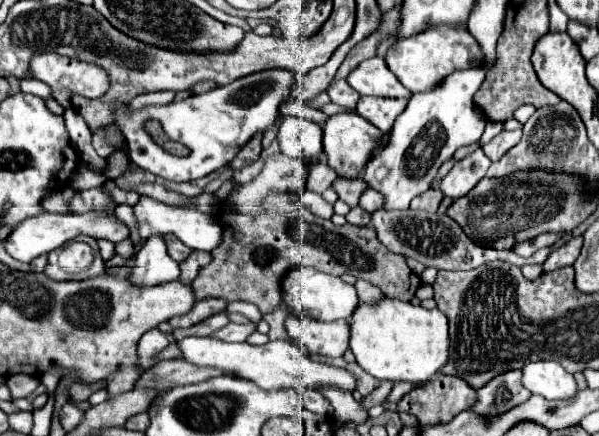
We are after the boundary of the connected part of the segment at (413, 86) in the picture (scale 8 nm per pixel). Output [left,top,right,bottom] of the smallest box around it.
[385,29,481,93]

